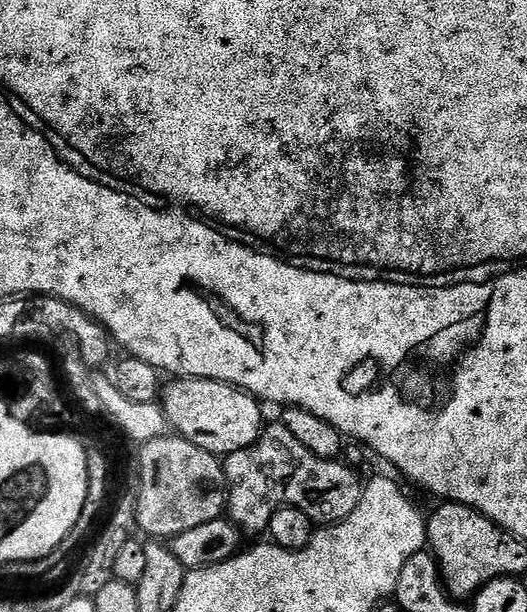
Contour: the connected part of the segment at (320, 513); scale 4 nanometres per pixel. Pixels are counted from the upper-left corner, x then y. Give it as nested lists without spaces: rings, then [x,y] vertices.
[[[282,424],[268,425],[252,446],[222,459],[222,481],[229,491],[229,518],[244,535],[266,531],[271,517],[284,508],[300,510],[316,527],[334,526],[349,516],[361,500],[364,483],[359,483],[349,467],[342,466],[339,460],[319,458],[307,448],[299,449],[287,435]]]

